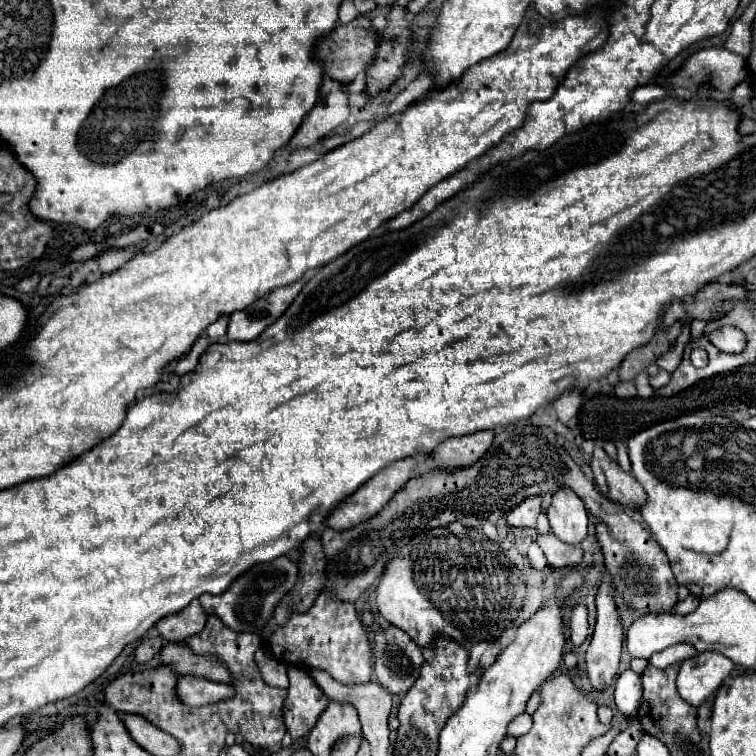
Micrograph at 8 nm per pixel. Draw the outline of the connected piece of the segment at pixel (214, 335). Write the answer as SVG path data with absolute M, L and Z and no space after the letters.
M227 315L219 317L219 319L217 319L213 325L209 325L207 331L205 331L205 335L207 335L211 341L221 339L225 333L227 333Z

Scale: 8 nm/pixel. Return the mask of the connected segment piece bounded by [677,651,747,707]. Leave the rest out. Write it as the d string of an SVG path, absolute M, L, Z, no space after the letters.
M703 651L681 663L677 675L679 695L693 707L699 707L709 695L713 695L725 677L731 673L745 675L747 669L731 663L717 651Z

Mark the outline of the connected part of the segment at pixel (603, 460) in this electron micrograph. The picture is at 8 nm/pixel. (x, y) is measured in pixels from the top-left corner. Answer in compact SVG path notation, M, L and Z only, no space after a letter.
M595 445L591 469L593 469L593 477L595 477L599 491L605 497L609 497L611 501L621 503L623 507L627 507L631 511L637 511L635 507L645 501L647 495L645 495L641 483L631 473L625 473L619 467L619 463L613 461L605 453L605 449L599 445Z

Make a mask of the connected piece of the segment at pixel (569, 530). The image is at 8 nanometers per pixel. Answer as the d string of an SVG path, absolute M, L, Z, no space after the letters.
M563 487L553 495L547 509L551 531L569 545L577 545L587 537L587 509L585 503L569 489Z

